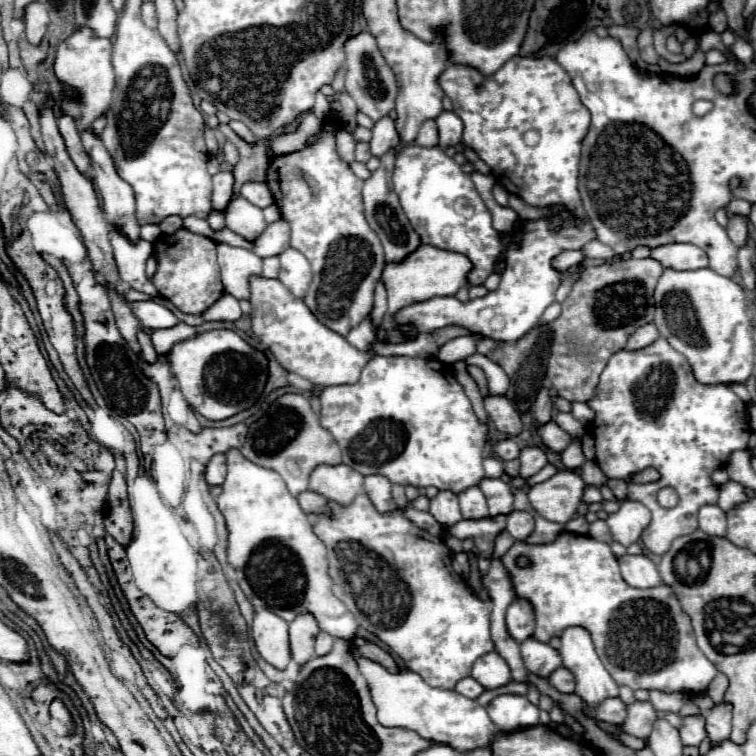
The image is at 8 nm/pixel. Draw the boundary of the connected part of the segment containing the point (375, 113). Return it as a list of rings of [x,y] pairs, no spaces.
[[[362,31],[354,37],[350,37],[344,45],[344,53],[346,53],[346,91],[350,93],[350,97],[356,101],[358,109],[362,113],[366,113],[372,121],[378,121],[382,117],[386,117],[392,109],[394,109],[394,101],[396,101],[396,79],[392,69],[386,65],[384,57],[380,55],[380,49],[374,41],[374,35],[368,31]]]

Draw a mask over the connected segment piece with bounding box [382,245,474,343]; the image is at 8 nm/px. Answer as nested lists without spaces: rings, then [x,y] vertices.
[[[420,245],[412,255],[408,255],[402,263],[388,263],[382,273],[382,281],[386,283],[388,291],[388,312],[384,316],[382,326],[387,332],[387,338],[391,343],[403,343],[406,341],[398,331],[394,329],[393,315],[416,301],[426,301],[438,295],[456,295],[456,291],[464,285],[468,285],[470,269],[474,269],[472,261],[462,253],[444,251],[432,245]]]

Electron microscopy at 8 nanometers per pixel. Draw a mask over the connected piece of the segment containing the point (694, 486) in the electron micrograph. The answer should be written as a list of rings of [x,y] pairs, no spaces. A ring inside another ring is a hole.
[[[658,339],[640,351],[614,353],[600,377],[596,397],[590,399],[588,405],[596,411],[596,417],[592,421],[592,435],[596,439],[596,463],[606,473],[606,477],[616,477],[632,483],[632,475],[638,471],[644,471],[648,467],[660,471],[662,477],[658,483],[628,485],[628,497],[644,503],[652,513],[652,521],[642,533],[644,547],[652,553],[664,555],[676,537],[698,529],[698,509],[706,503],[718,501],[718,489],[710,481],[710,473],[716,467],[724,467],[732,451],[748,447],[750,425],[746,419],[746,403],[740,401],[740,397],[728,385],[698,383],[688,361],[678,351],[674,351],[666,339]],[[662,487],[672,487],[678,491],[680,503],[676,507],[662,509],[658,505],[656,493]]]

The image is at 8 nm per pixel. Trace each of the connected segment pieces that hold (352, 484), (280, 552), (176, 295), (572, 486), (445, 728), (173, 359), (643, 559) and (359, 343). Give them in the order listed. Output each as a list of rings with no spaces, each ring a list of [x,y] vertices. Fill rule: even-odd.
[[[318,465],[310,475],[308,489],[340,505],[348,505],[358,493],[362,493],[362,483],[364,477],[348,465]]]
[[[230,449],[226,453],[228,459],[228,475],[222,487],[222,493],[216,497],[216,503],[226,517],[228,525],[228,563],[236,569],[240,577],[240,589],[248,597],[248,601],[256,609],[270,609],[286,621],[292,621],[300,613],[316,615],[320,629],[330,633],[332,637],[352,639],[358,631],[356,617],[346,609],[342,601],[338,601],[332,593],[332,579],[328,577],[328,559],[326,547],[318,541],[318,535],[312,531],[308,515],[302,513],[298,499],[286,489],[286,483],[274,469],[266,469],[262,465],[254,465],[248,461],[238,449]]]
[[[182,227],[172,235],[160,237],[154,245],[154,255],[158,261],[158,269],[152,277],[152,283],[160,291],[160,295],[172,301],[180,311],[200,315],[224,295],[220,281],[220,265],[216,257],[216,243],[210,237],[196,235]]]
[[[558,471],[544,483],[528,491],[528,499],[536,513],[554,523],[568,523],[586,491],[588,483],[576,471]]]
[[[356,655],[356,659],[360,673],[368,679],[372,701],[378,707],[378,721],[384,727],[406,727],[416,731],[424,739],[446,743],[458,751],[470,751],[490,745],[490,741],[498,733],[486,709],[478,701],[468,699],[456,691],[430,687],[414,671],[402,671],[392,675],[370,659],[364,659],[360,655]]]
[[[214,329],[176,343],[168,353],[168,363],[190,407],[212,421],[228,419],[240,411],[250,409],[260,399],[268,381],[266,355],[250,347],[232,329]]]
[[[624,555],[618,559],[622,577],[628,585],[648,589],[662,583],[658,567],[646,555]]]
[[[366,317],[356,329],[352,329],[346,339],[350,341],[350,345],[354,345],[356,349],[362,349],[362,351],[370,351],[372,345],[378,341],[378,335],[376,335],[378,327],[372,323],[370,317]]]

